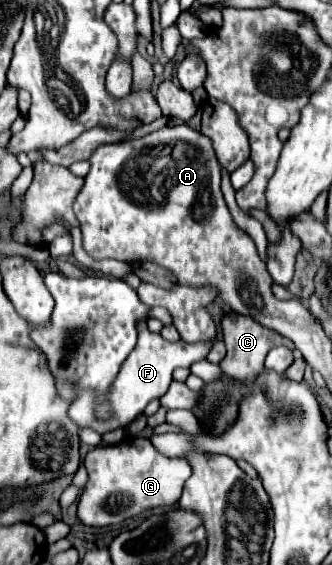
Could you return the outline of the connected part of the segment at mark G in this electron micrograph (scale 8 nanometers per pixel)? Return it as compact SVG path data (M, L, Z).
M129 437L117 445L95 447L85 457L89 481L77 503L77 517L83 525L105 527L121 523L155 507L171 507L179 501L183 483L192 469L183 457L163 457L149 439Z

